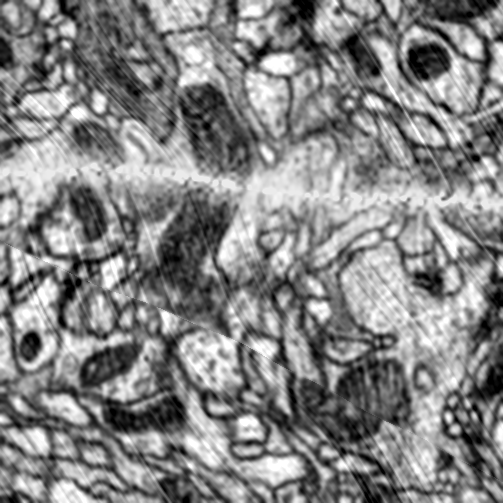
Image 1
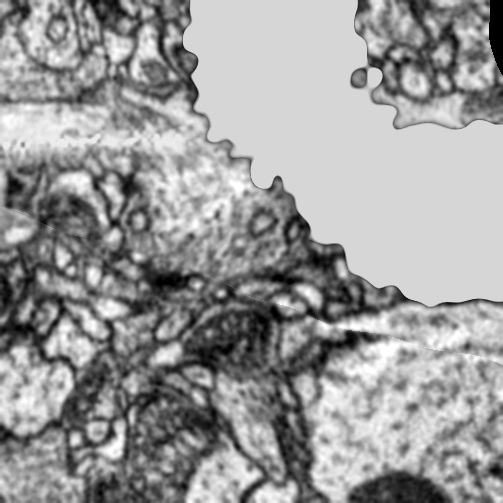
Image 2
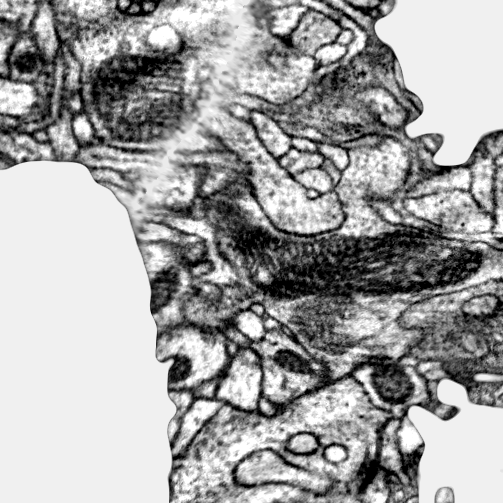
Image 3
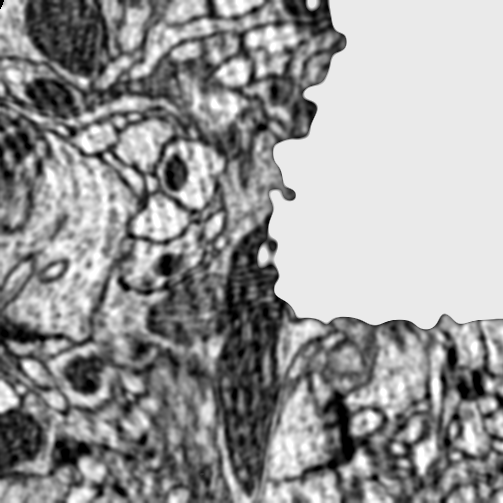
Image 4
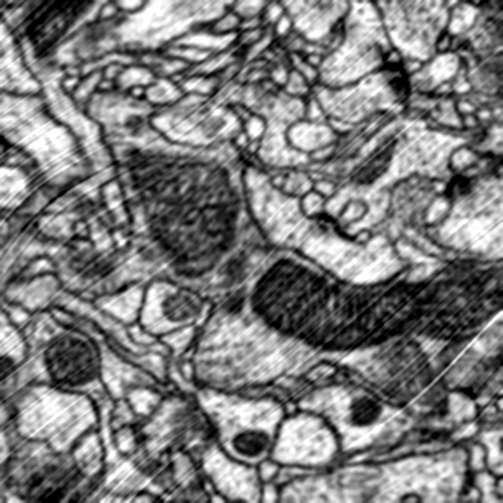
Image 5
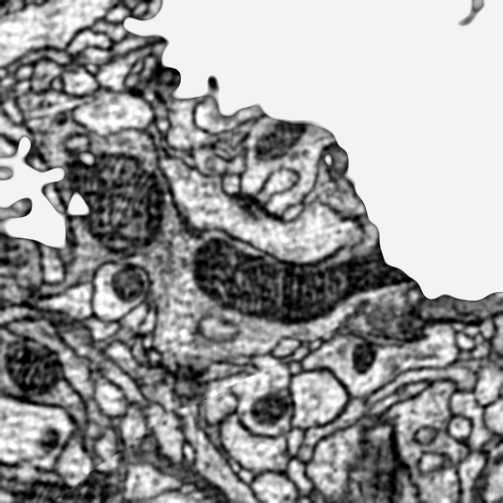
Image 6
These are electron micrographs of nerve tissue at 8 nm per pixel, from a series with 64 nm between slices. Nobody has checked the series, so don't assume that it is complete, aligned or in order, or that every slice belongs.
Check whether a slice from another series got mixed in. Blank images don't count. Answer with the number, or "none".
2

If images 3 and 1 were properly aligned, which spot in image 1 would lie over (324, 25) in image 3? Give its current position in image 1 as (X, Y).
(422, 230)

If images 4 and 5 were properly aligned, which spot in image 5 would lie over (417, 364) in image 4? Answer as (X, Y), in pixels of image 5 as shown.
(397, 133)

